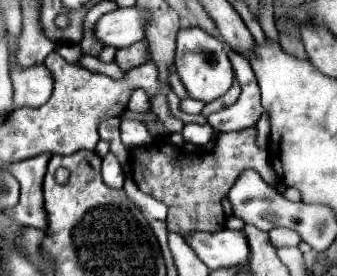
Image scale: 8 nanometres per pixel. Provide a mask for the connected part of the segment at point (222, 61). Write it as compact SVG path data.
M182 28L176 38L176 68L178 76L190 98L202 100L204 104L224 96L234 82L234 70L228 60L226 48L220 40L204 32L202 28Z

